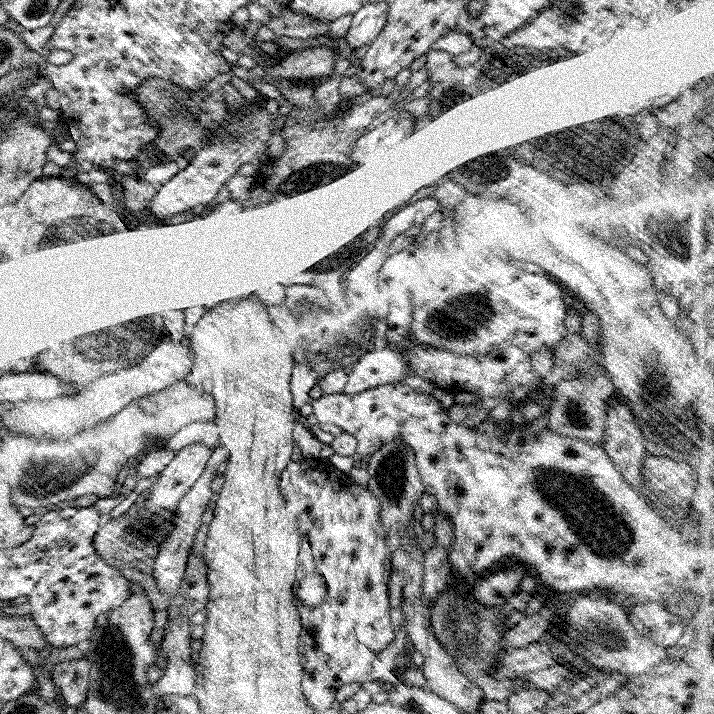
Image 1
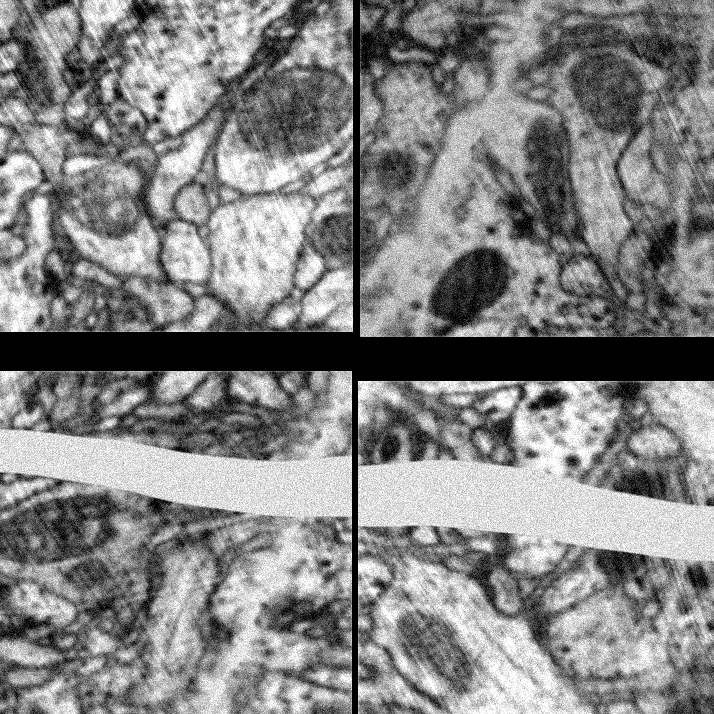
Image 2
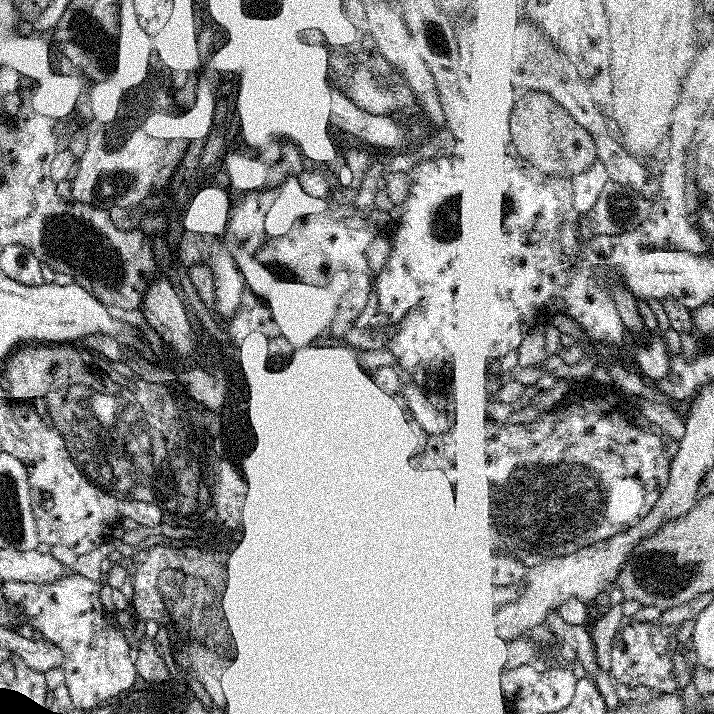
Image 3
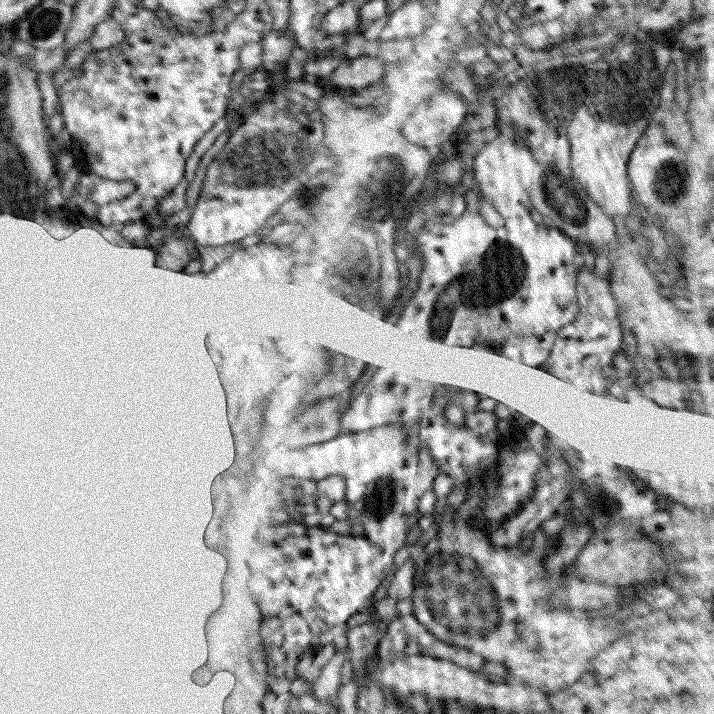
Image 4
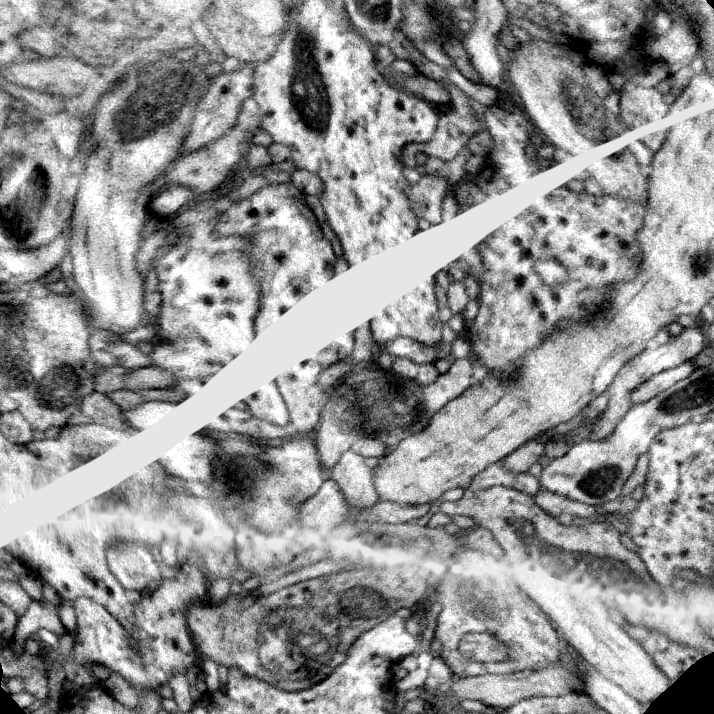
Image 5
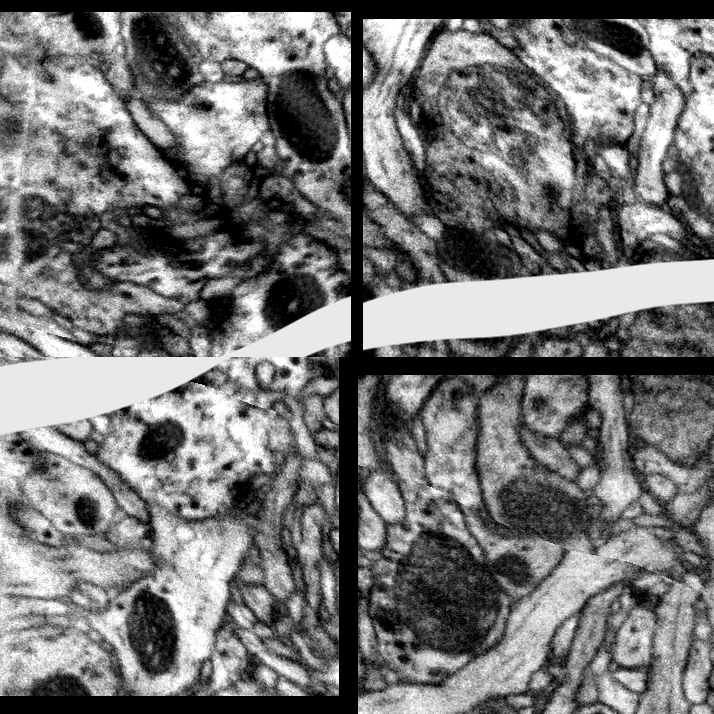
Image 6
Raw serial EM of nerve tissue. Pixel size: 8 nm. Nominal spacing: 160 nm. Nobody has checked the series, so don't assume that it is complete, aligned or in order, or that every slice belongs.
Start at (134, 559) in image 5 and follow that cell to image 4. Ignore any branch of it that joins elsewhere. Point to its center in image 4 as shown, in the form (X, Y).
(410, 21)

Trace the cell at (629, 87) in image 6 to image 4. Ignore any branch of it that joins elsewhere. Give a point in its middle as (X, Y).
(135, 119)

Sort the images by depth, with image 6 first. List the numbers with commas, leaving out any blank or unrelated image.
6, 3, 5, 1, 4, 2

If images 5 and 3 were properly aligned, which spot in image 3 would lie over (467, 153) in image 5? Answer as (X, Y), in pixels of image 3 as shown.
(618, 358)

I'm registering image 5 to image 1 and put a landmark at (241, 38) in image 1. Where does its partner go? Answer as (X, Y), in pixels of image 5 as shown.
(203, 679)

